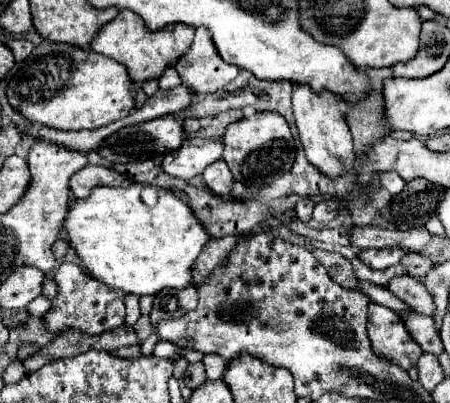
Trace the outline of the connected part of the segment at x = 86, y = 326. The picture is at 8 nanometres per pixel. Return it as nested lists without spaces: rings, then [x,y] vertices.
[[[63,262],[59,264],[53,280],[57,282],[57,296],[51,300],[51,308],[43,316],[43,326],[53,334],[61,334],[65,330],[79,330],[85,334],[103,334],[107,330],[115,330],[125,326],[125,294],[117,290],[109,290],[105,284],[93,280],[79,264]]]

